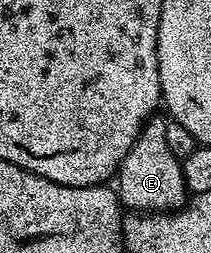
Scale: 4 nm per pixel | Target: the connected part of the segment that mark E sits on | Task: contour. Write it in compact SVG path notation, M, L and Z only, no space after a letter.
M162 114L152 115L119 166L119 201L124 208L132 212L170 213L179 210L188 202L189 192L185 185L182 162L170 152L166 140L167 124L168 120Z

